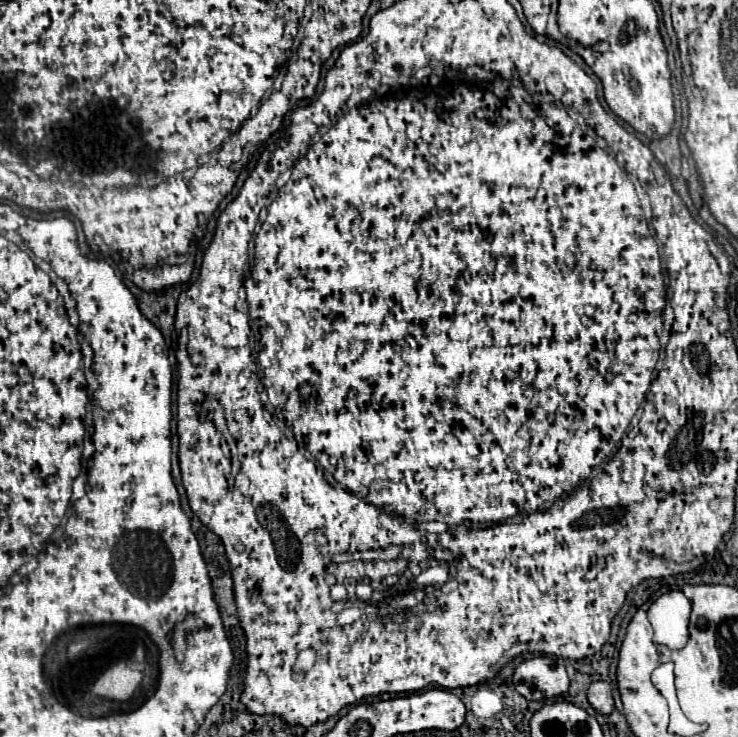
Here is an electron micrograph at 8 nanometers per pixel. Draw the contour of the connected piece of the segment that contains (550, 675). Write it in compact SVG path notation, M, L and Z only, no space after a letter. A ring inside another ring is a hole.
M537 656L523 660L513 672L515 690L527 700L551 698L567 692L569 676L565 666L557 664L555 658Z

